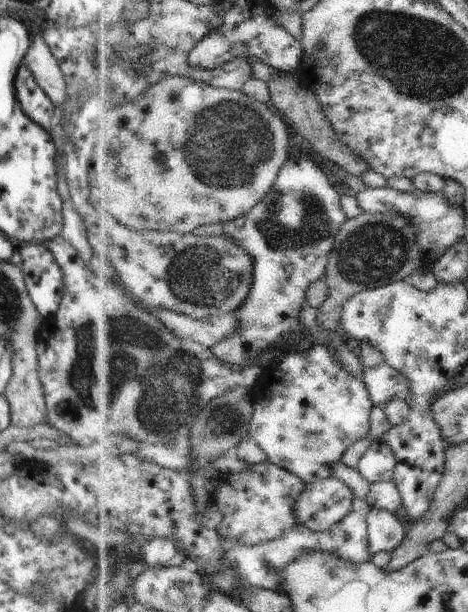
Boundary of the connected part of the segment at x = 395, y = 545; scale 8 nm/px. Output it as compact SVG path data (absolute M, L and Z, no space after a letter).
M373 509L369 515L369 540L373 558L383 551L394 553L408 537L403 522L393 513L387 509Z

